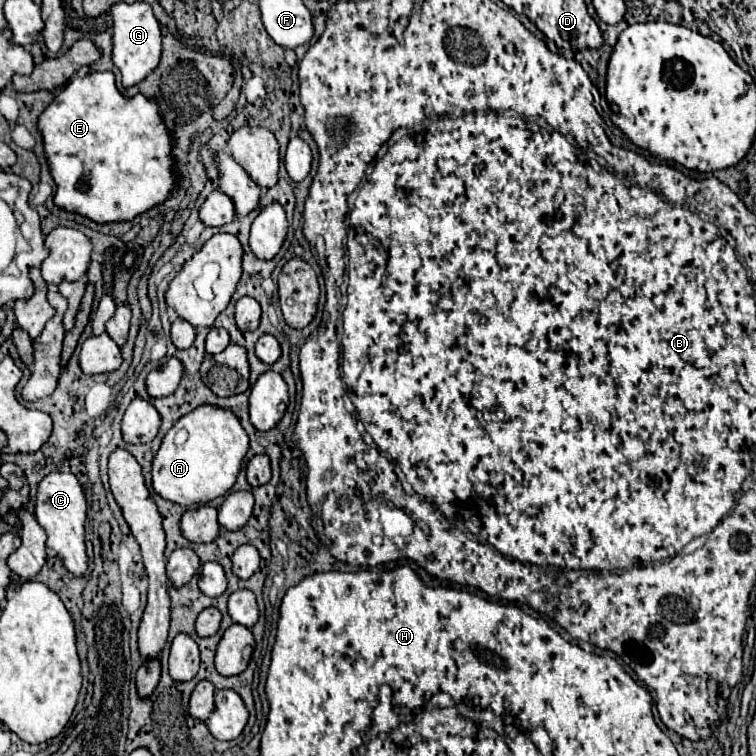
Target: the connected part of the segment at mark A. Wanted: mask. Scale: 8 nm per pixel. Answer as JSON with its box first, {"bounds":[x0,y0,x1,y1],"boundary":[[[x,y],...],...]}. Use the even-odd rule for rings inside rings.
{"bounds":[152,406,250,506],"boundary":[[[198,406],[184,414],[164,436],[154,456],[152,486],[162,498],[182,506],[208,504],[236,484],[248,448],[250,438],[230,408]]]}

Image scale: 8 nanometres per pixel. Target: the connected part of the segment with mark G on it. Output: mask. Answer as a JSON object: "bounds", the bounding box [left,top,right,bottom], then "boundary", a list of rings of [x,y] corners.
{"bounds":[112,2,162,88],"boundary":[[[120,2],[112,6],[112,18],[114,18],[114,50],[112,60],[122,72],[122,84],[124,88],[138,84],[144,80],[160,62],[162,58],[162,34],[160,34],[160,22],[156,20],[152,6],[148,2]]]}

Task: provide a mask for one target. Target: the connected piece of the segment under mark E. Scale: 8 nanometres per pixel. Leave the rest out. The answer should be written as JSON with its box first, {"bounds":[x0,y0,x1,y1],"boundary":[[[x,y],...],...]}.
{"bounds":[38,72,178,222],"boundary":[[[88,72],[86,76],[70,80],[62,94],[40,114],[38,128],[56,182],[54,204],[58,208],[76,212],[94,222],[126,222],[166,202],[178,188],[178,172],[174,170],[172,156],[174,136],[158,110],[158,100],[144,94],[124,96],[116,88],[114,72]]]}

